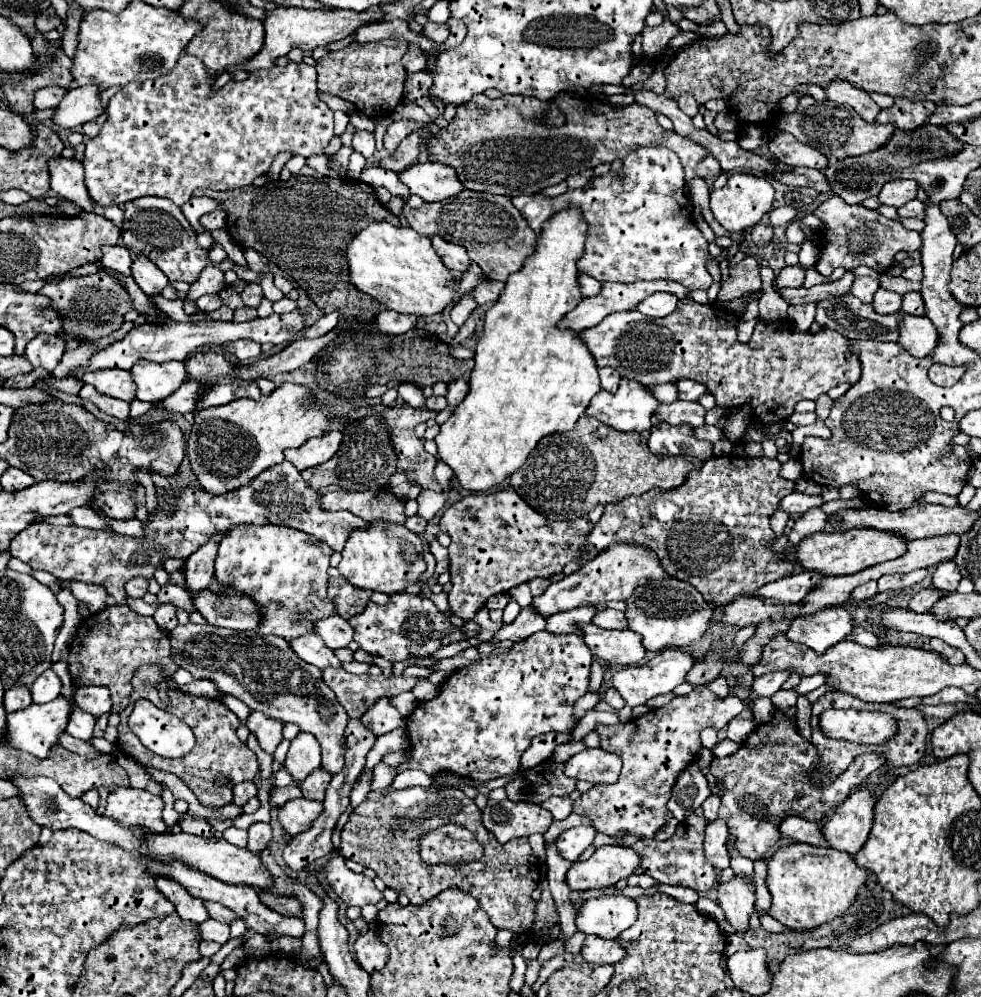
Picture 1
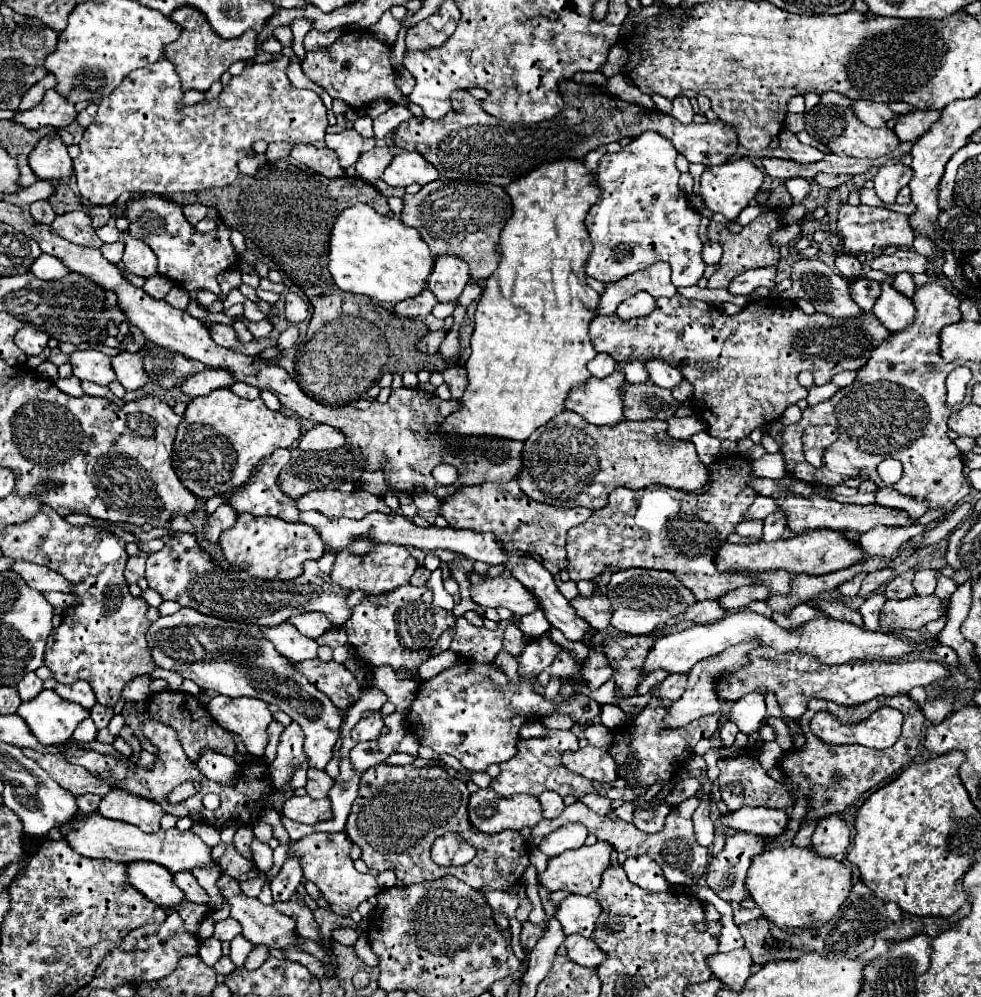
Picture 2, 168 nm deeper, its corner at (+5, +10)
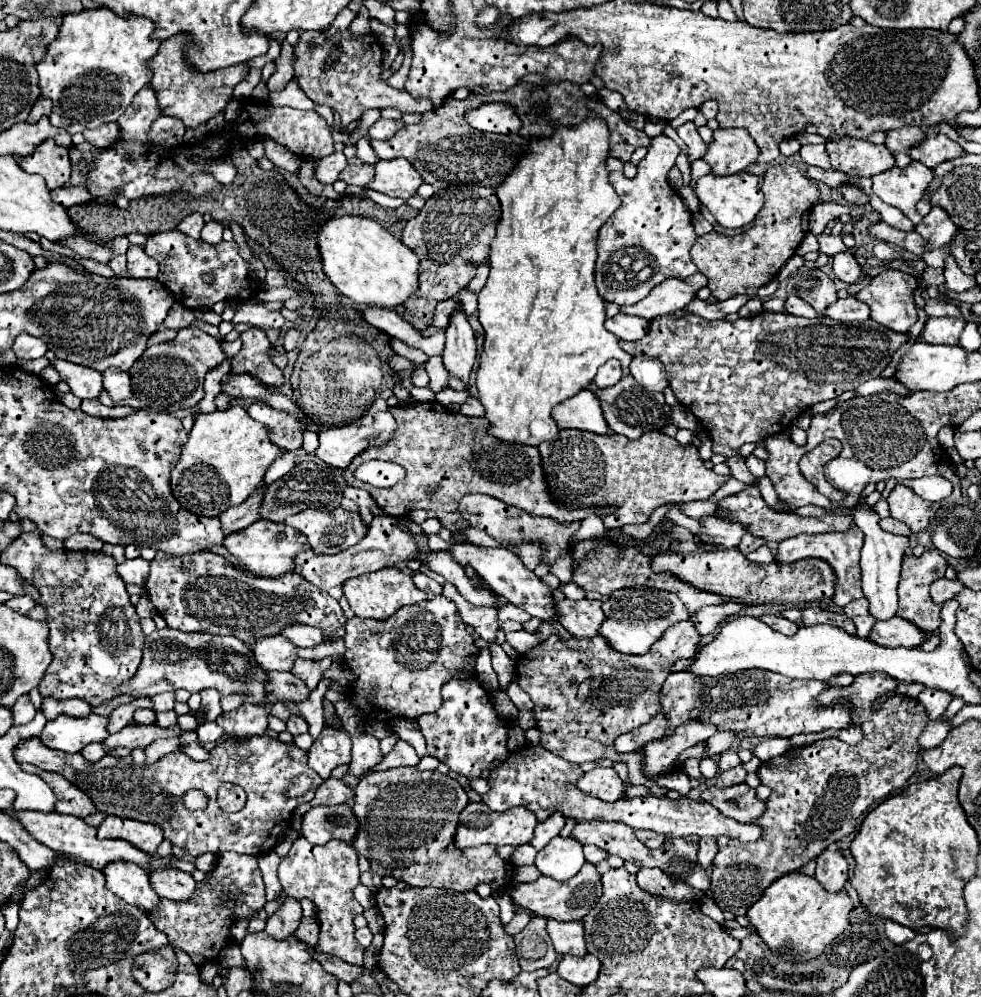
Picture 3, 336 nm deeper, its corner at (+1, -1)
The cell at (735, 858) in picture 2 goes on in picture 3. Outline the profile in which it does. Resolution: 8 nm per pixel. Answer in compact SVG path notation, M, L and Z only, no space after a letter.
M871 672L871 674L856 676L855 682L851 686L829 688L827 692L823 692L819 696L819 702L833 704L841 698L849 700L853 706L853 724L859 724L863 728L863 734L865 734L863 740L857 746L849 746L849 744L841 742L839 738L817 740L811 746L791 748L789 752L781 754L779 758L765 762L757 770L761 784L771 786L771 790L773 790L771 796L767 798L765 814L759 820L755 820L755 822L759 822L759 826L765 828L765 832L763 832L763 838L759 838L757 842L751 842L751 844L729 842L715 856L709 896L715 900L715 904L723 912L733 912L735 916L743 916L757 902L757 898L761 898L763 890L773 880L777 880L783 874L799 870L805 862L809 862L811 858L817 858L829 844L835 844L845 834L851 834L855 830L855 822L861 814L865 814L879 802L887 800L891 794L897 794L905 786L905 782L913 776L913 772L917 770L917 756L921 750L919 736L929 722L929 716L927 716L923 704L917 698L895 694L895 696L887 698L887 702L881 706L881 710L877 710L877 712L871 710L871 704L877 697L895 689L895 686L897 686L897 682L891 676Z

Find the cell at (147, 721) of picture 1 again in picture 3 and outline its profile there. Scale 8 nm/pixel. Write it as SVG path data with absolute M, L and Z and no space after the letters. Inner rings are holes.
M255 736L247 742L227 740L223 744L217 744L217 748L211 750L211 760L207 760L207 764L197 764L187 754L173 752L151 766L121 770L123 778L115 778L113 756L105 756L99 762L87 762L85 758L81 758L81 754L47 750L47 746L39 742L39 738L21 740L15 746L13 756L19 764L29 762L39 766L41 770L65 776L69 782L81 788L93 800L93 804L105 814L161 826L165 838L171 840L173 846L185 848L191 856L199 856L205 852L219 854L225 850L255 856L267 854L289 830L291 812L299 804L311 802L317 786L323 782L307 766L307 754L303 750L299 750L297 746L289 748L271 736ZM299 774L307 774L309 778L313 778L313 784L307 790L307 794L299 798L289 798L285 792L291 786L293 778L297 778ZM225 782L237 784L247 792L247 804L237 814L223 812L217 804L217 788ZM191 788L199 788L209 796L209 804L205 810L189 812L183 806L181 796Z

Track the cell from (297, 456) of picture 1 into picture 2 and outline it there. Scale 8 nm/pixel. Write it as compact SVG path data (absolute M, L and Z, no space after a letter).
M315 425L299 441L299 449L303 451L325 451L325 449L337 449L343 445L345 445L345 435L339 429L329 425Z

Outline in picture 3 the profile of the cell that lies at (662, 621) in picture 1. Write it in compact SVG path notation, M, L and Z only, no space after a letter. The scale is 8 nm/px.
M623 588L603 602L605 622L599 634L605 636L611 646L623 654L647 654L651 646L663 636L663 632L675 622L691 618L687 606L677 598L677 594L657 588Z

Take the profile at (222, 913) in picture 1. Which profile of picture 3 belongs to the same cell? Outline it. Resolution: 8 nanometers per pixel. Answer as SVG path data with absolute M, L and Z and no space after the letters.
M155 870L149 872L151 886L155 886L157 894L161 898L169 900L191 900L195 894L197 882L191 874L185 874L181 870Z

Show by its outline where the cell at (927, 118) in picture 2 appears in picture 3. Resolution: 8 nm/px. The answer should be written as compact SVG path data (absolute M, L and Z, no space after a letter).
M935 134L935 136L927 136L923 142L915 144L913 148L909 148L909 156L913 160L923 162L927 168L935 168L937 164L957 158L963 154L963 148L949 140L945 134Z

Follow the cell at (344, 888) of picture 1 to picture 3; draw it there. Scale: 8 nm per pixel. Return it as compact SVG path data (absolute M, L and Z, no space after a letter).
M303 836L293 842L289 854L279 864L279 882L287 896L301 896L313 900L317 908L317 920L321 924L319 944L317 948L325 954L339 956L349 964L361 966L363 962L363 946L355 942L353 918L363 914L363 906L355 900L353 890L359 884L359 868L357 868L357 852L353 846L341 840L331 840L325 846L317 846L307 842Z

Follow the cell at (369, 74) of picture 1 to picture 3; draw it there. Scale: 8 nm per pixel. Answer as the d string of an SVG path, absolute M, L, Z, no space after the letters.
M303 32L299 44L295 46L295 76L299 80L301 90L315 102L315 104L327 104L335 112L341 114L343 126L355 122L365 110L371 108L397 108L401 114L407 112L427 112L431 110L431 102L427 100L415 100L411 94L393 90L383 78L383 46L379 38L353 38L349 32L335 34L331 38L325 38L321 32Z

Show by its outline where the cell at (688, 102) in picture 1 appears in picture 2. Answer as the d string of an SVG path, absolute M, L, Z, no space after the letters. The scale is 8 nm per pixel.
M679 95L679 97L675 97L673 99L673 113L671 113L679 123L683 123L683 125L687 125L687 123L691 123L693 121L693 107L691 107L691 103L689 103L689 99L687 97L683 97L683 95Z

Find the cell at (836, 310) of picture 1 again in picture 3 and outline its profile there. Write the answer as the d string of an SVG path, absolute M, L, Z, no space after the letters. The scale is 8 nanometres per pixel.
M801 266L787 278L787 294L809 302L819 316L823 316L827 306L839 298L835 282L823 270L807 266Z

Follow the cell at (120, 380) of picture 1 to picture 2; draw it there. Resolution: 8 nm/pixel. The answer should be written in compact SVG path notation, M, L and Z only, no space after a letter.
M99 349L75 351L69 355L69 363L73 367L73 375L81 381L91 381L95 385L109 385L111 381L115 381L111 357L107 357Z

